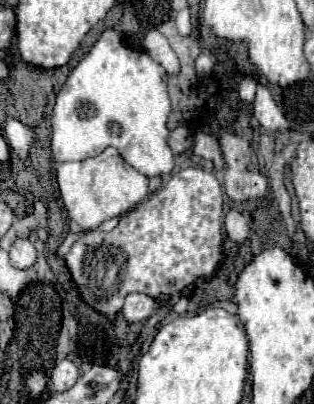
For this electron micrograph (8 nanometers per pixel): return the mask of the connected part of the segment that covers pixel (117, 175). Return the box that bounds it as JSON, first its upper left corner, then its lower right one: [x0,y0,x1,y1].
[57,148,147,228]

